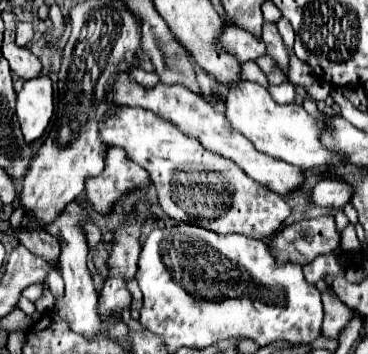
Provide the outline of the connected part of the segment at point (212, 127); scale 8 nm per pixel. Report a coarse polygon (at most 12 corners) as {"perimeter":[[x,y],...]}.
{"perimeter":[[129,75],[117,105],[143,107],[289,197],[303,171],[253,147],[223,113],[181,85],[143,89]]}

